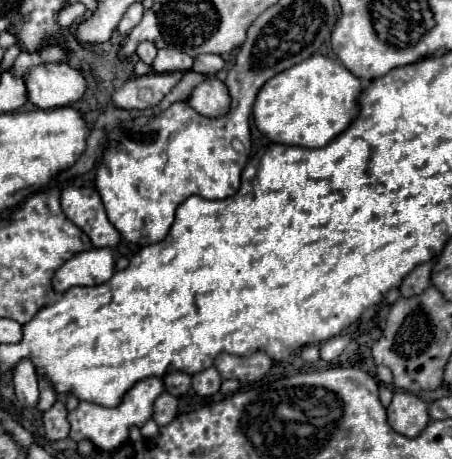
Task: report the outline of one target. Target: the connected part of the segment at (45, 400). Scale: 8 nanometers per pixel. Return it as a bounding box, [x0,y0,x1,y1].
[38,377,56,411]

